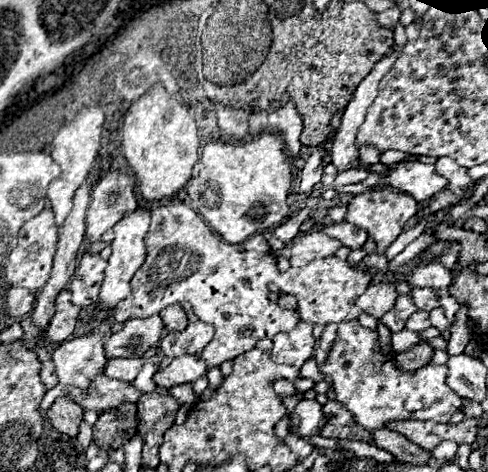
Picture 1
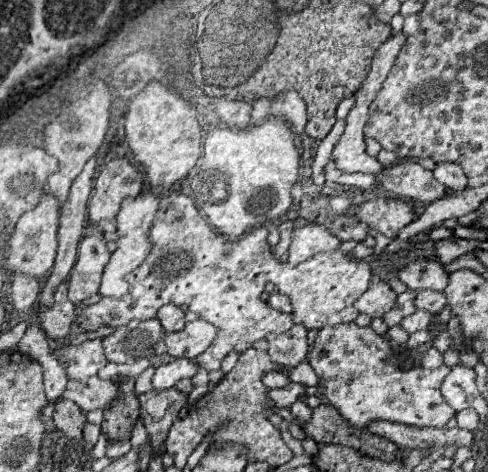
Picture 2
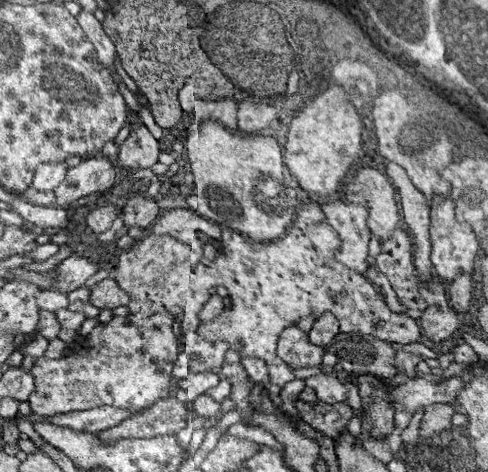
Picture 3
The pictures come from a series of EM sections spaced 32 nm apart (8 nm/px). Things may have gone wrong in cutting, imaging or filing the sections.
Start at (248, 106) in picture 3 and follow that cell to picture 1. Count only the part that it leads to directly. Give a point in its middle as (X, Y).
(232, 124)

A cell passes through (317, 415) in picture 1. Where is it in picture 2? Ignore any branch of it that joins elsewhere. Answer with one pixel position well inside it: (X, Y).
(300, 409)

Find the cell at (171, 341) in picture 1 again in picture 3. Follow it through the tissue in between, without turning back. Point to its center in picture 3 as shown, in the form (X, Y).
(292, 346)

